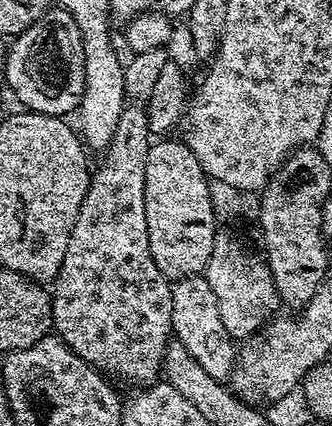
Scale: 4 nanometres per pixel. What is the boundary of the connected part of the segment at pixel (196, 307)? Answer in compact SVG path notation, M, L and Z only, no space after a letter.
M183 277L171 287L173 299L173 315L171 316L171 332L174 340L181 342L189 355L201 365L206 374L219 382L226 382L235 369L237 342L225 331L218 314L217 299L209 288L209 283L202 277Z

